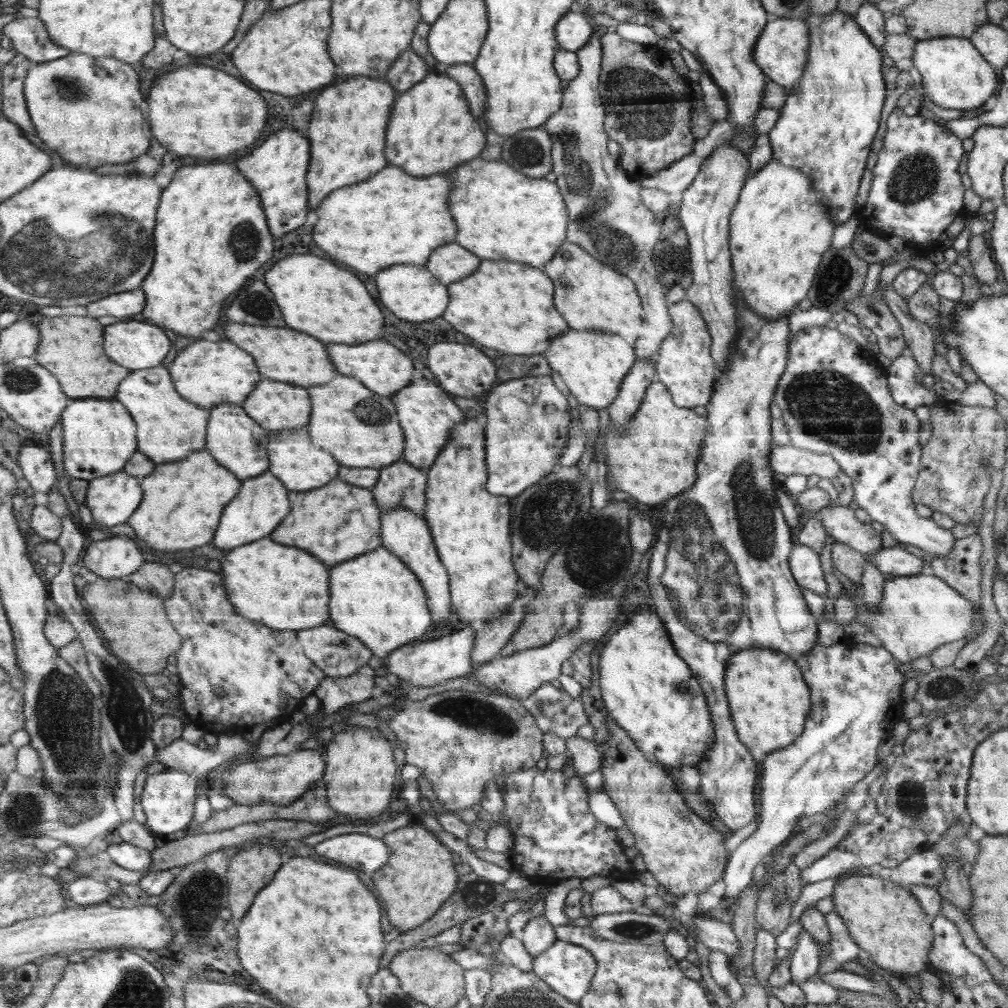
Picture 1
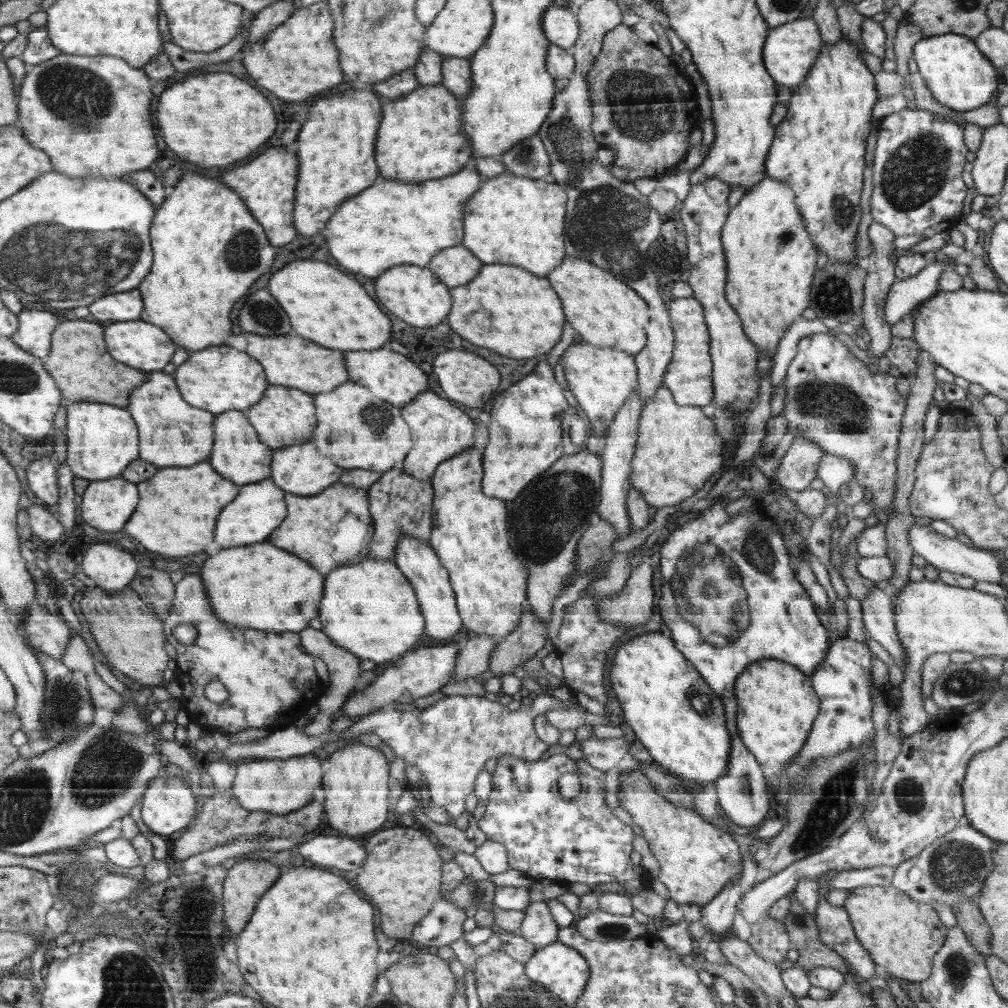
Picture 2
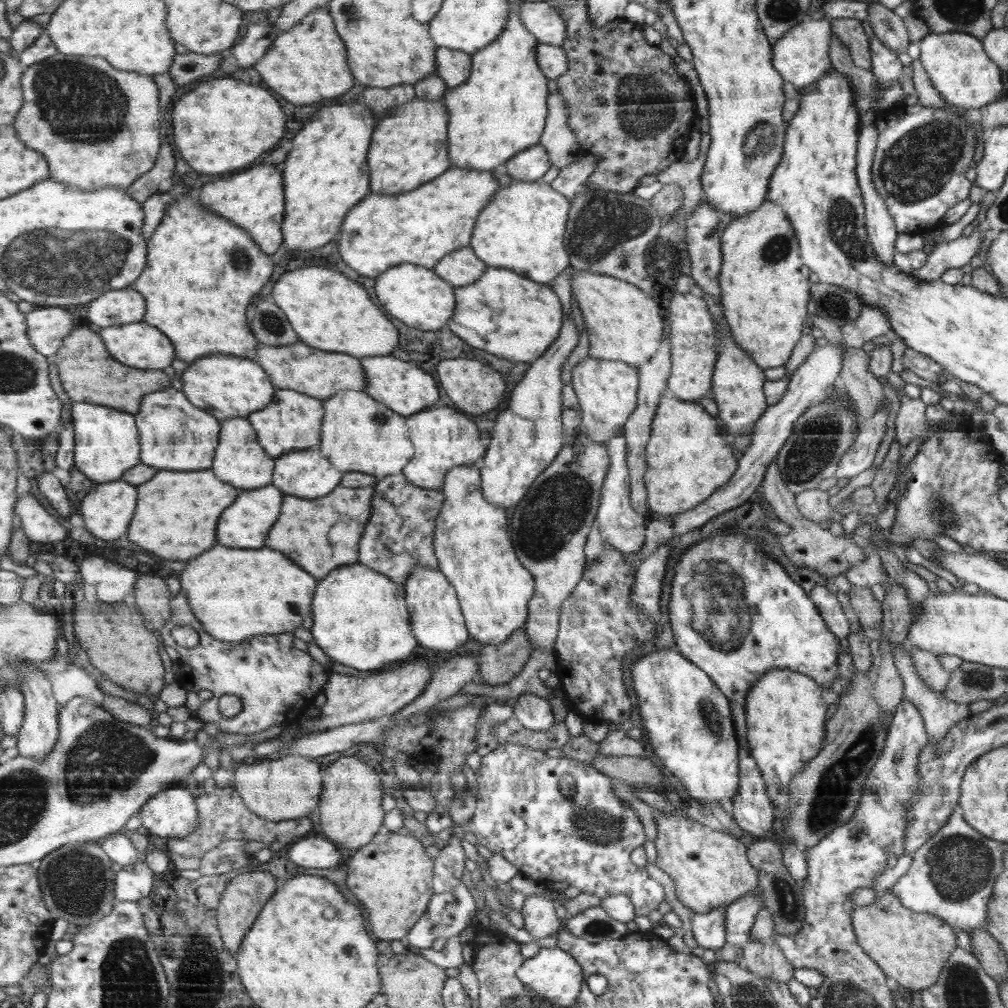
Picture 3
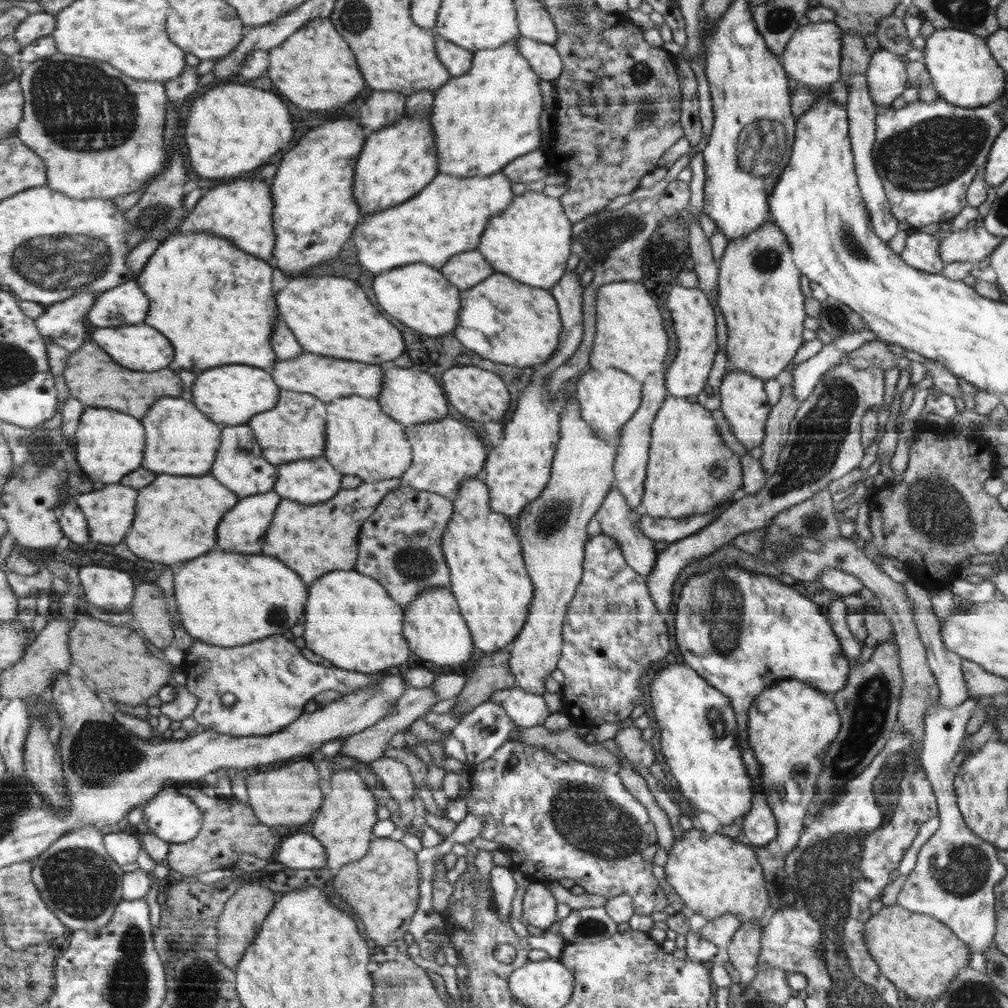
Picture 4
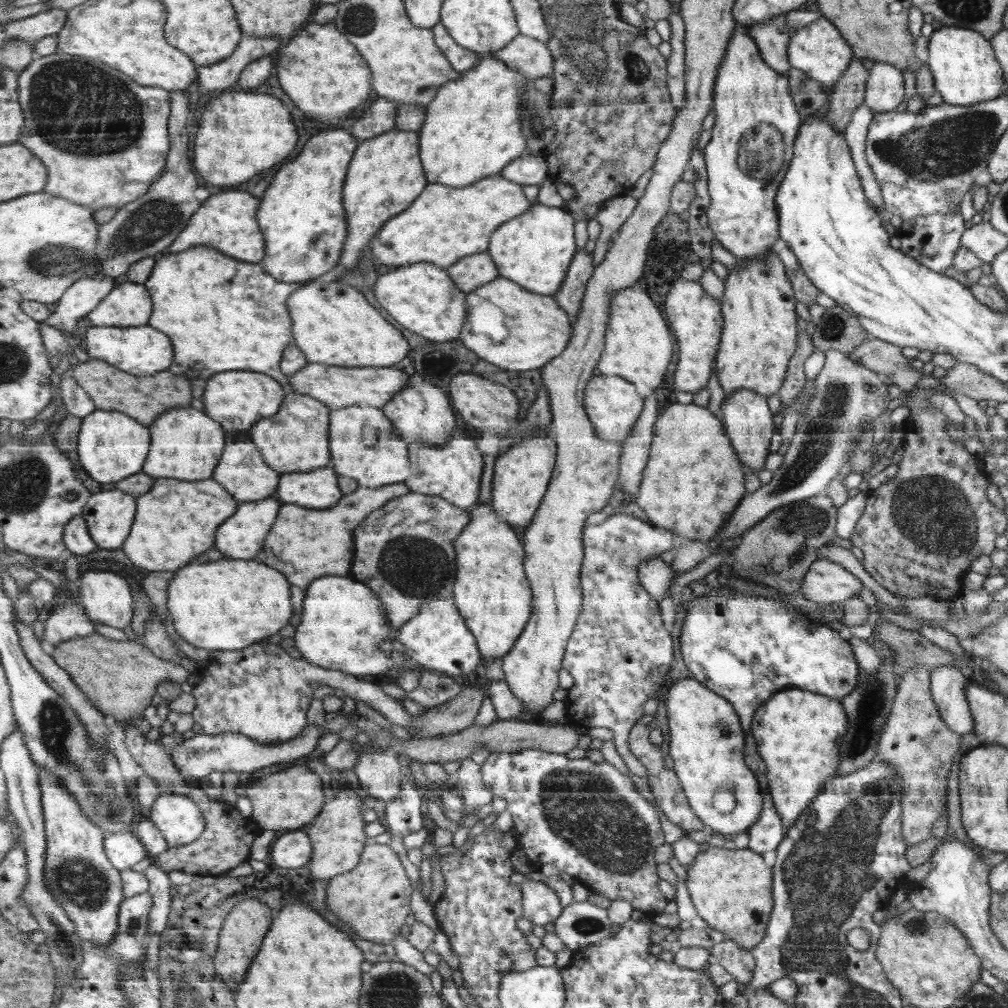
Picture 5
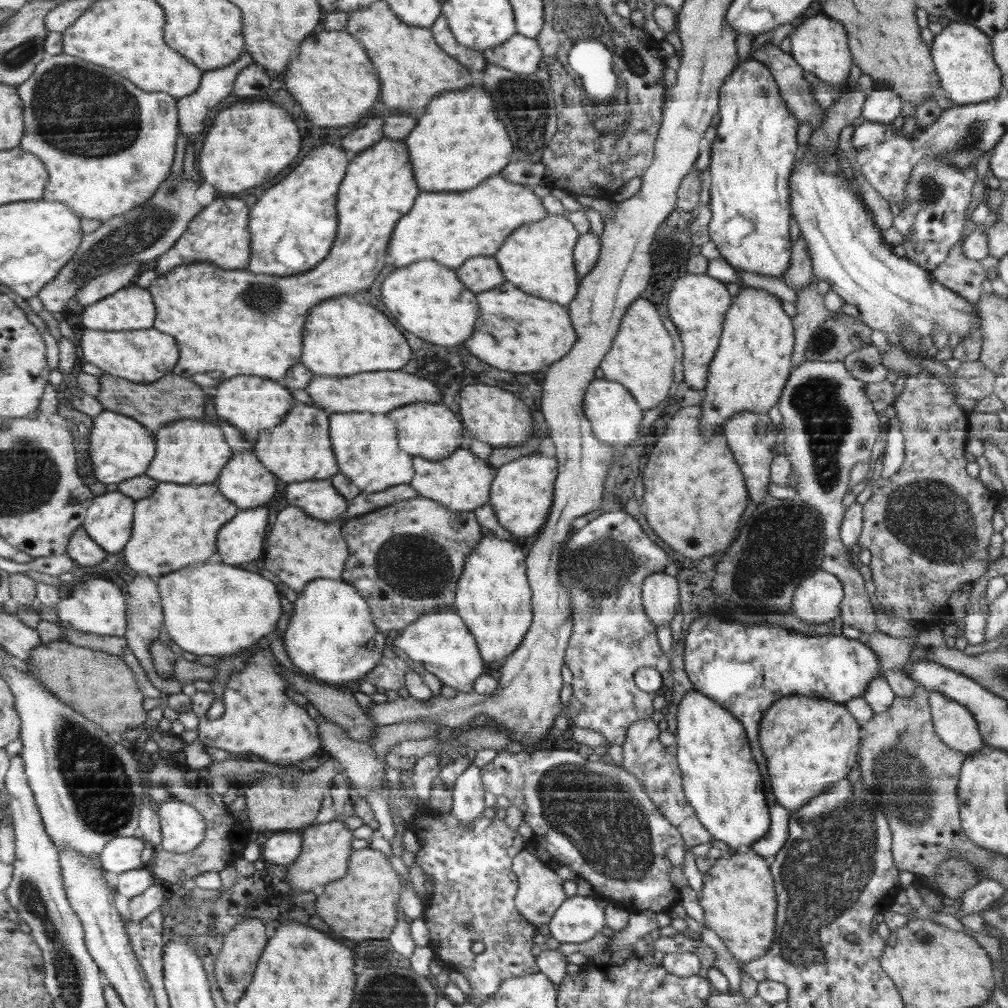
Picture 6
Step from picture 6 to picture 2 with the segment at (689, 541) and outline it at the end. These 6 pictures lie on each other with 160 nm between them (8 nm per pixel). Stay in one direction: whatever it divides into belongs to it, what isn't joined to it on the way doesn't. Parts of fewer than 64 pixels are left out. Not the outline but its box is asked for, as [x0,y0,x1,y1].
[631,384,724,507]

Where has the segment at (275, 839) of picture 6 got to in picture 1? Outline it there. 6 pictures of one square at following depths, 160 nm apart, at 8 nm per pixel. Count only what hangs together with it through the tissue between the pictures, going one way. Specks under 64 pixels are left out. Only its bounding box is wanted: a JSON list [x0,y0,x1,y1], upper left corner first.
[313,830,391,874]

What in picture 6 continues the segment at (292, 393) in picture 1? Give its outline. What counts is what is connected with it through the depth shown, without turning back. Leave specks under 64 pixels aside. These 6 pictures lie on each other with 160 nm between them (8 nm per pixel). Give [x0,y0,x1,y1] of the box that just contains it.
[253,402,339,485]

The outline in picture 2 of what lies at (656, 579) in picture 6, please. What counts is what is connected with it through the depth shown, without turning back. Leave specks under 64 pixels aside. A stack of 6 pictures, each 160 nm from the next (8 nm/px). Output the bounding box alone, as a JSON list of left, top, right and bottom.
[597,391,643,538]

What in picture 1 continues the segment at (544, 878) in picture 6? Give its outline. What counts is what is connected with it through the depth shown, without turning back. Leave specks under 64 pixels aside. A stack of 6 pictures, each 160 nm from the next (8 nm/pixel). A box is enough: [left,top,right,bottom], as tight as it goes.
[522,916,558,958]

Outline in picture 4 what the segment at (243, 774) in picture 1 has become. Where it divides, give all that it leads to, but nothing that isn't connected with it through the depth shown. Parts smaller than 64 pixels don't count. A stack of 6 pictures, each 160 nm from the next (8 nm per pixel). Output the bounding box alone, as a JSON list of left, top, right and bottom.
[246,758,324,826]

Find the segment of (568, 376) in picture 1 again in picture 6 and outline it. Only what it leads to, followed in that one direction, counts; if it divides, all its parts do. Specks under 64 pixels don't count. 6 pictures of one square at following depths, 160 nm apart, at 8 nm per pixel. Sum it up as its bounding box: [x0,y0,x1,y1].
[584,378,642,447]

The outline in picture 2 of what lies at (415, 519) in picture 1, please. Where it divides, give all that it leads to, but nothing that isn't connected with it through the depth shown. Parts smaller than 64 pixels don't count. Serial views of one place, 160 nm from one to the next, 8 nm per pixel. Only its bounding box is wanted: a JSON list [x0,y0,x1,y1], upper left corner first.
[395,534,463,640]

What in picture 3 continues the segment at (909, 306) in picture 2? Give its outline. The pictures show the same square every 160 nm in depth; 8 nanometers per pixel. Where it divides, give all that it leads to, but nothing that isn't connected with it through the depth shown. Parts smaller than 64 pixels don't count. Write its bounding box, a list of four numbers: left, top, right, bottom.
[838,232,982,349]

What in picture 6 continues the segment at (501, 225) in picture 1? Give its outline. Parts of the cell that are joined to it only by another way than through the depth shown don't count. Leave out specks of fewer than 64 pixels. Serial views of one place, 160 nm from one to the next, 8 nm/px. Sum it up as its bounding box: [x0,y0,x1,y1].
[494,213,582,307]

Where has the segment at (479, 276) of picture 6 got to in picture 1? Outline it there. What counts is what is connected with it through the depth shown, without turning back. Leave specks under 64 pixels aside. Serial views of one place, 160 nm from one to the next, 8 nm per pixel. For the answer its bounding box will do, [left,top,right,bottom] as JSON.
[424,244,482,284]

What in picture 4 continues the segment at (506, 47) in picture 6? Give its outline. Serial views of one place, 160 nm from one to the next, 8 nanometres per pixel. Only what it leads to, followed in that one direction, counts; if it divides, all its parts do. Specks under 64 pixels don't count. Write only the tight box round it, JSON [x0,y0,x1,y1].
[517,37,563,82]

